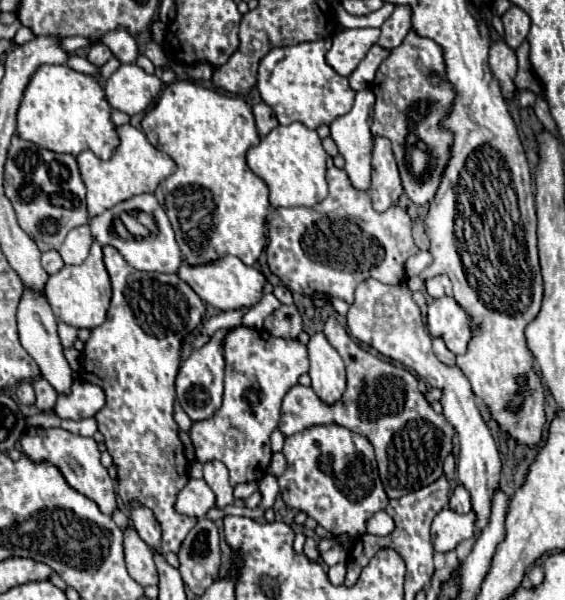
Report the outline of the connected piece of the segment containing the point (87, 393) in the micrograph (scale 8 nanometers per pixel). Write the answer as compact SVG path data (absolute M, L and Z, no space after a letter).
M77 379L67 395L59 395L55 405L55 415L61 419L83 419L93 417L105 405L105 395L101 387Z

